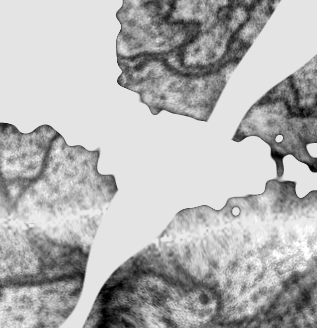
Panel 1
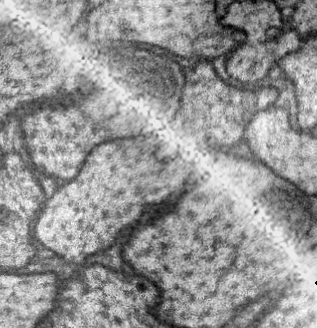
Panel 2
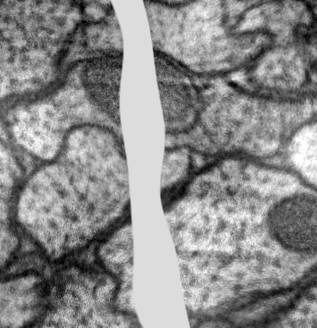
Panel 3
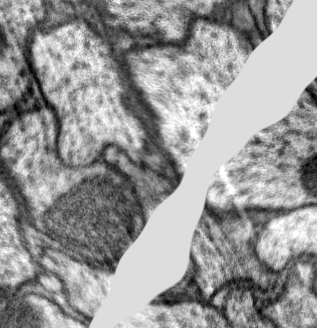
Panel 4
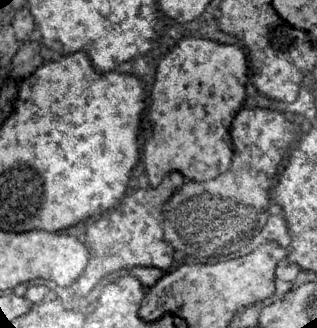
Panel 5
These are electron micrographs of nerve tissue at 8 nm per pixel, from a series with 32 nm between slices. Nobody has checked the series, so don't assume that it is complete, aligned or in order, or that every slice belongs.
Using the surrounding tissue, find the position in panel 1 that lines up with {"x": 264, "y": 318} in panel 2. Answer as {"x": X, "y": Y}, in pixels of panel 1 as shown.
{"x": 316, "y": 290}

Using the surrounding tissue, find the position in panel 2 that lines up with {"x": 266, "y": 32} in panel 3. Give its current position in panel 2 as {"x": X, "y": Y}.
{"x": 244, "y": 30}

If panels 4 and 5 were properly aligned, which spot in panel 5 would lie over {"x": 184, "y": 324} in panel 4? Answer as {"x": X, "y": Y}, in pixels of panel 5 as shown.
{"x": 197, "y": 285}

